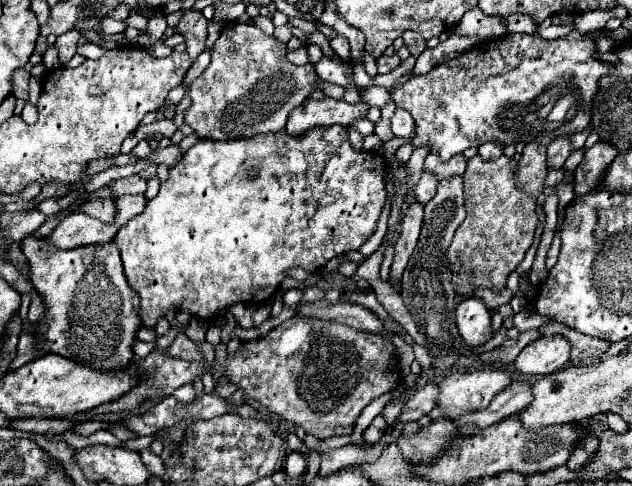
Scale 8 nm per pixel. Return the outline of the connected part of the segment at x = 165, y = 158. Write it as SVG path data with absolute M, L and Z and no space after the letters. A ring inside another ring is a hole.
M171 144L167 148L159 148L155 152L151 152L145 162L151 162L151 164L167 164L169 168L175 166L175 162L181 158L181 152L179 152L179 146L177 144Z

